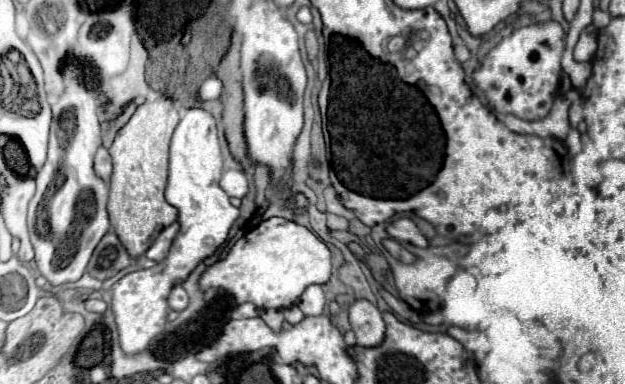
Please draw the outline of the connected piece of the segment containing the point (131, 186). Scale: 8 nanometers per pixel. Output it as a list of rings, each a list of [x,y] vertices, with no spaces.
[[[159,97],[155,101],[143,101],[141,105],[137,105],[127,125],[117,131],[115,141],[109,147],[113,173],[109,181],[111,191],[109,191],[107,213],[115,235],[119,237],[131,259],[143,255],[151,247],[159,231],[163,227],[169,227],[177,219],[177,209],[165,201],[163,191],[167,185],[169,141],[179,119],[181,115],[177,101],[167,97]]]

